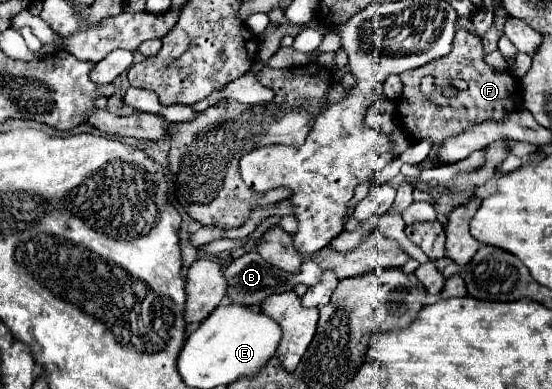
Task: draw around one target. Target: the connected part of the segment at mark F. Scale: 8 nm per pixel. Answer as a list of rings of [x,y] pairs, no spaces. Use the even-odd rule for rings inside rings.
[[[458,28],[456,30],[456,38],[454,38],[454,50],[444,56],[438,58],[434,62],[428,62],[426,66],[420,66],[416,70],[408,70],[402,72],[402,96],[398,100],[398,124],[400,128],[410,136],[410,140],[428,140],[432,138],[432,150],[428,154],[426,160],[422,160],[420,164],[416,164],[418,170],[428,170],[428,168],[440,168],[446,166],[446,162],[438,160],[438,152],[442,148],[442,142],[450,136],[462,134],[462,130],[468,130],[472,126],[482,124],[484,120],[504,120],[508,118],[522,102],[522,88],[516,76],[512,76],[508,70],[494,70],[492,66],[486,64],[486,52],[482,46],[482,38],[466,28]],[[430,74],[436,78],[436,86],[438,86],[438,94],[428,102],[422,98],[418,86],[420,80]],[[454,80],[464,80],[468,86],[466,90],[456,88],[452,82]],[[444,90],[452,90],[454,96],[444,96]]]

